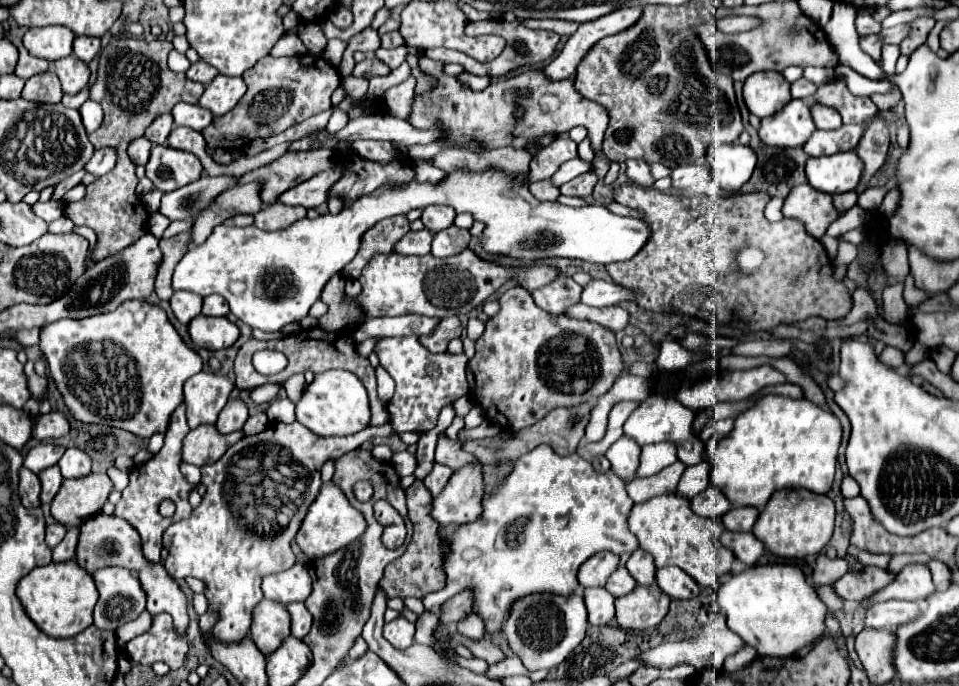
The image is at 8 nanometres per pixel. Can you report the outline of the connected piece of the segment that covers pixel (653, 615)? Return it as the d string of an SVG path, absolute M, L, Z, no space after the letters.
M656 583L650 587L636 587L624 597L616 599L616 621L622 629L642 631L656 627L668 613L670 597L658 589Z

